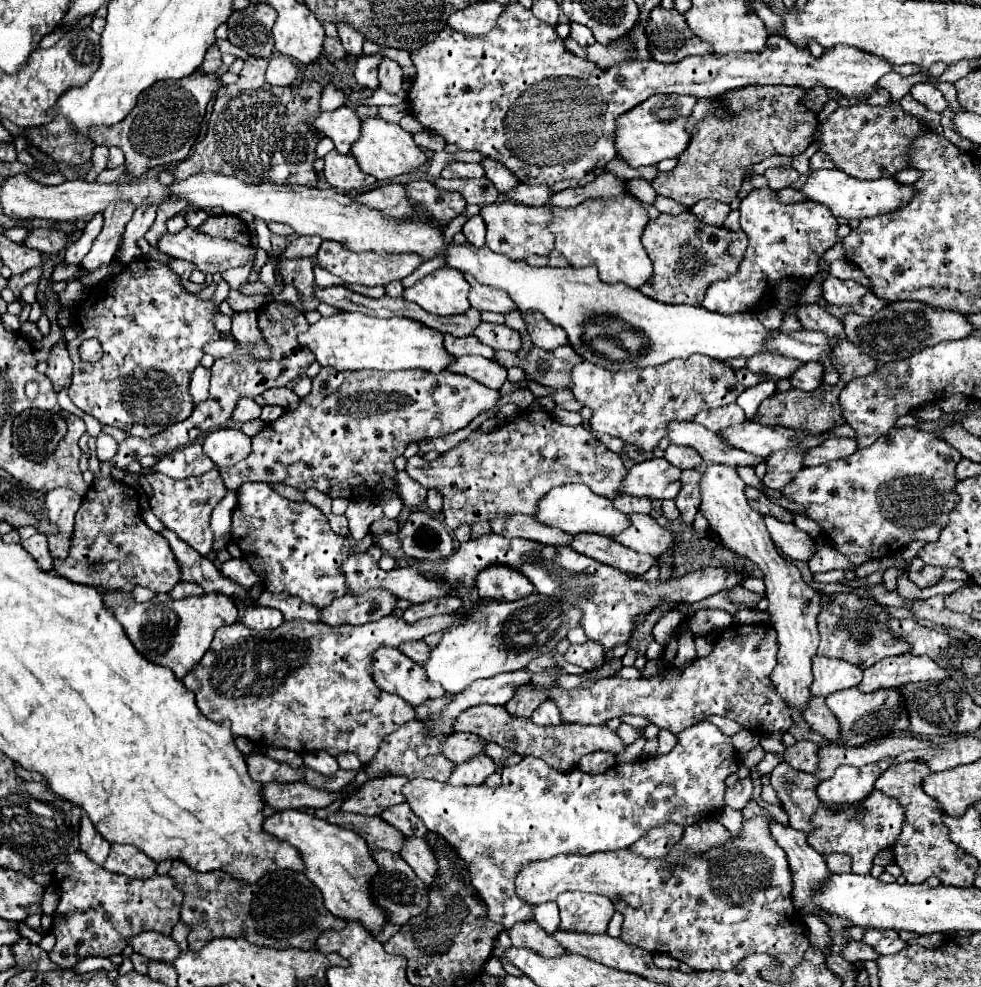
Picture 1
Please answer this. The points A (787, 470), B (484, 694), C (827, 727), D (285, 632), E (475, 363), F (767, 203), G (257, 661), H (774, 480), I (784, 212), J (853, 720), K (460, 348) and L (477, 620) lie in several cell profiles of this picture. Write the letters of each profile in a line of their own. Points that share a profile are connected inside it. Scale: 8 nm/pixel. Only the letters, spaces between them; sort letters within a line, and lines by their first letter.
A H
B
C
D G
E
F I
J
K
L

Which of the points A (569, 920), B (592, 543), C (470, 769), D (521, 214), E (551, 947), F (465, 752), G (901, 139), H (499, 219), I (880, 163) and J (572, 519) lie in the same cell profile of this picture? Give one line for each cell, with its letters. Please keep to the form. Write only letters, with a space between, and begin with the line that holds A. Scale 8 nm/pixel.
A
B
C
D H
E
F
G I
J

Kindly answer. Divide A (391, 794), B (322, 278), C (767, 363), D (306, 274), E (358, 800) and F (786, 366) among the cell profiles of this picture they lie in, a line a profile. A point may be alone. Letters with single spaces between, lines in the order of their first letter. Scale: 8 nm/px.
A E
B
C F
D

